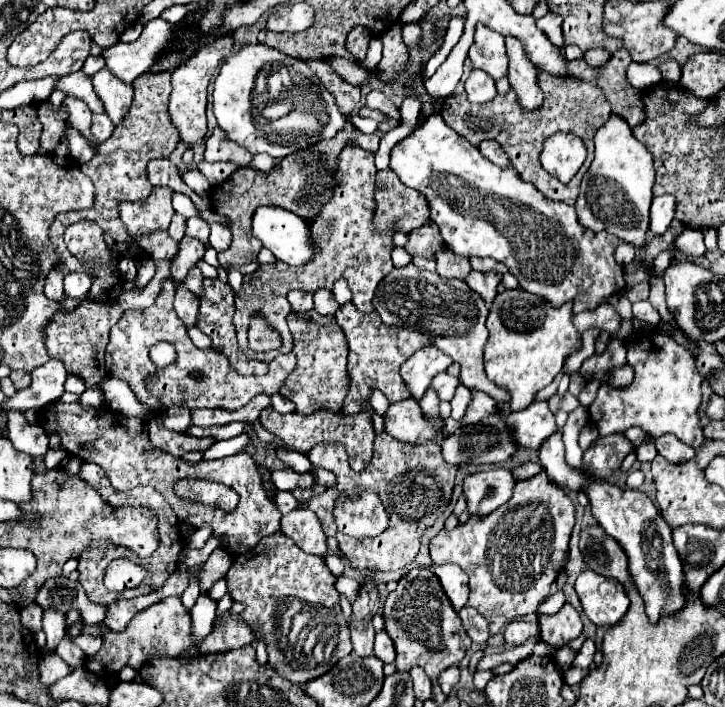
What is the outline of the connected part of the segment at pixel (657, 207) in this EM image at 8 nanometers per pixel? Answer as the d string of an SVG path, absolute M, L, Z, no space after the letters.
M666 193L666 195L654 197L652 209L650 209L650 231L654 235L662 235L670 227L674 219L674 207L676 207L674 195Z

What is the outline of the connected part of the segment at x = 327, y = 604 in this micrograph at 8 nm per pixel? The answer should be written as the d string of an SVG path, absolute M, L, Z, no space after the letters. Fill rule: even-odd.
M280 531L262 539L254 549L250 549L246 555L240 555L234 559L228 575L228 593L232 595L234 601L240 601L248 605L242 611L242 619L250 623L256 639L266 637L268 643L268 665L274 667L284 679L290 679L296 685L306 685L310 679L322 677L338 659L346 657L352 651L350 643L350 625L342 615L340 601L338 601L338 591L334 589L334 575L328 571L324 559L312 557L286 535ZM300 615L300 635L292 637L292 621L294 617Z

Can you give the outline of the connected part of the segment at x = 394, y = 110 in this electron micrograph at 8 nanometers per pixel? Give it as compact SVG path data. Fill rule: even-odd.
M370 91L368 97L366 97L366 105L372 107L372 109L378 109L382 113L386 113L388 117L392 117L396 123L402 123L402 115L400 115L400 109L380 91Z

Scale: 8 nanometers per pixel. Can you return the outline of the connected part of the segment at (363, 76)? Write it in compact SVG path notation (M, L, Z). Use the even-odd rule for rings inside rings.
M332 57L328 59L328 63L336 69L336 73L346 79L348 83L356 85L356 87L362 87L362 85L368 85L370 83L370 77L368 77L368 71L362 67L362 65L356 65L356 63L350 63L348 59L344 57Z

